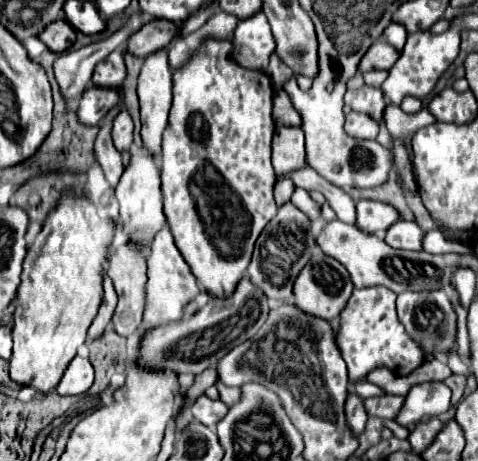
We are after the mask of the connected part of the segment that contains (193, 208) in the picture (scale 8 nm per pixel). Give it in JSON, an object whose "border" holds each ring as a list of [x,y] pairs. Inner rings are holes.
{"border":[[[230,39],[206,41],[200,55],[194,55],[184,69],[174,71],[172,83],[174,101],[162,141],[164,215],[176,239],[176,247],[204,291],[228,297],[244,277],[260,231],[278,209],[272,197],[276,173],[270,163],[270,141],[276,127],[272,119],[272,83],[266,73],[236,65]]]}

